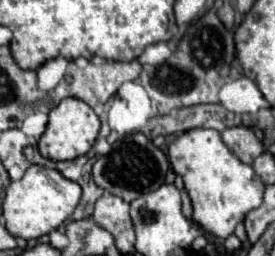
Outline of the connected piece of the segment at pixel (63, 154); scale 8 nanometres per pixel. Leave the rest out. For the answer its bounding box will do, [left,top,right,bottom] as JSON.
[38,98,100,160]

